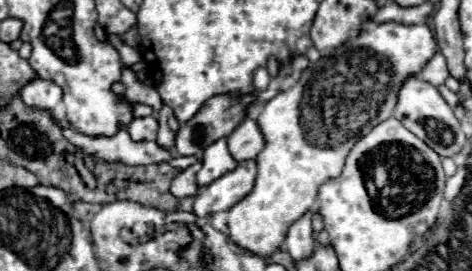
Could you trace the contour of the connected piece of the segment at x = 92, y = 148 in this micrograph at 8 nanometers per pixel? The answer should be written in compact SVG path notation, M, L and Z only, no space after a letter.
M53 116L55 126L63 130L63 136L71 146L75 146L83 156L93 156L101 162L119 162L125 166L147 166L169 162L171 152L161 148L157 142L135 142L131 140L125 126L119 126L117 134L113 136L87 136L75 130L65 118Z

